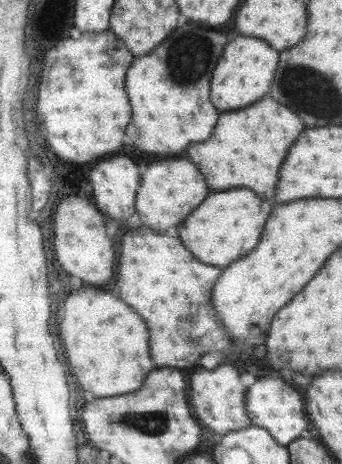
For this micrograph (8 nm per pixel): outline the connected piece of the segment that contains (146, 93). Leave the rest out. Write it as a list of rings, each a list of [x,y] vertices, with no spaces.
[[[184,22],[168,40],[162,40],[152,54],[136,57],[136,64],[128,70],[128,96],[132,96],[132,112],[136,112],[136,120],[132,120],[132,128],[128,128],[130,142],[148,154],[174,156],[186,150],[188,144],[200,142],[212,136],[212,130],[218,122],[218,110],[210,104],[210,80],[212,72],[222,56],[228,38],[210,28],[202,28],[194,22]]]

